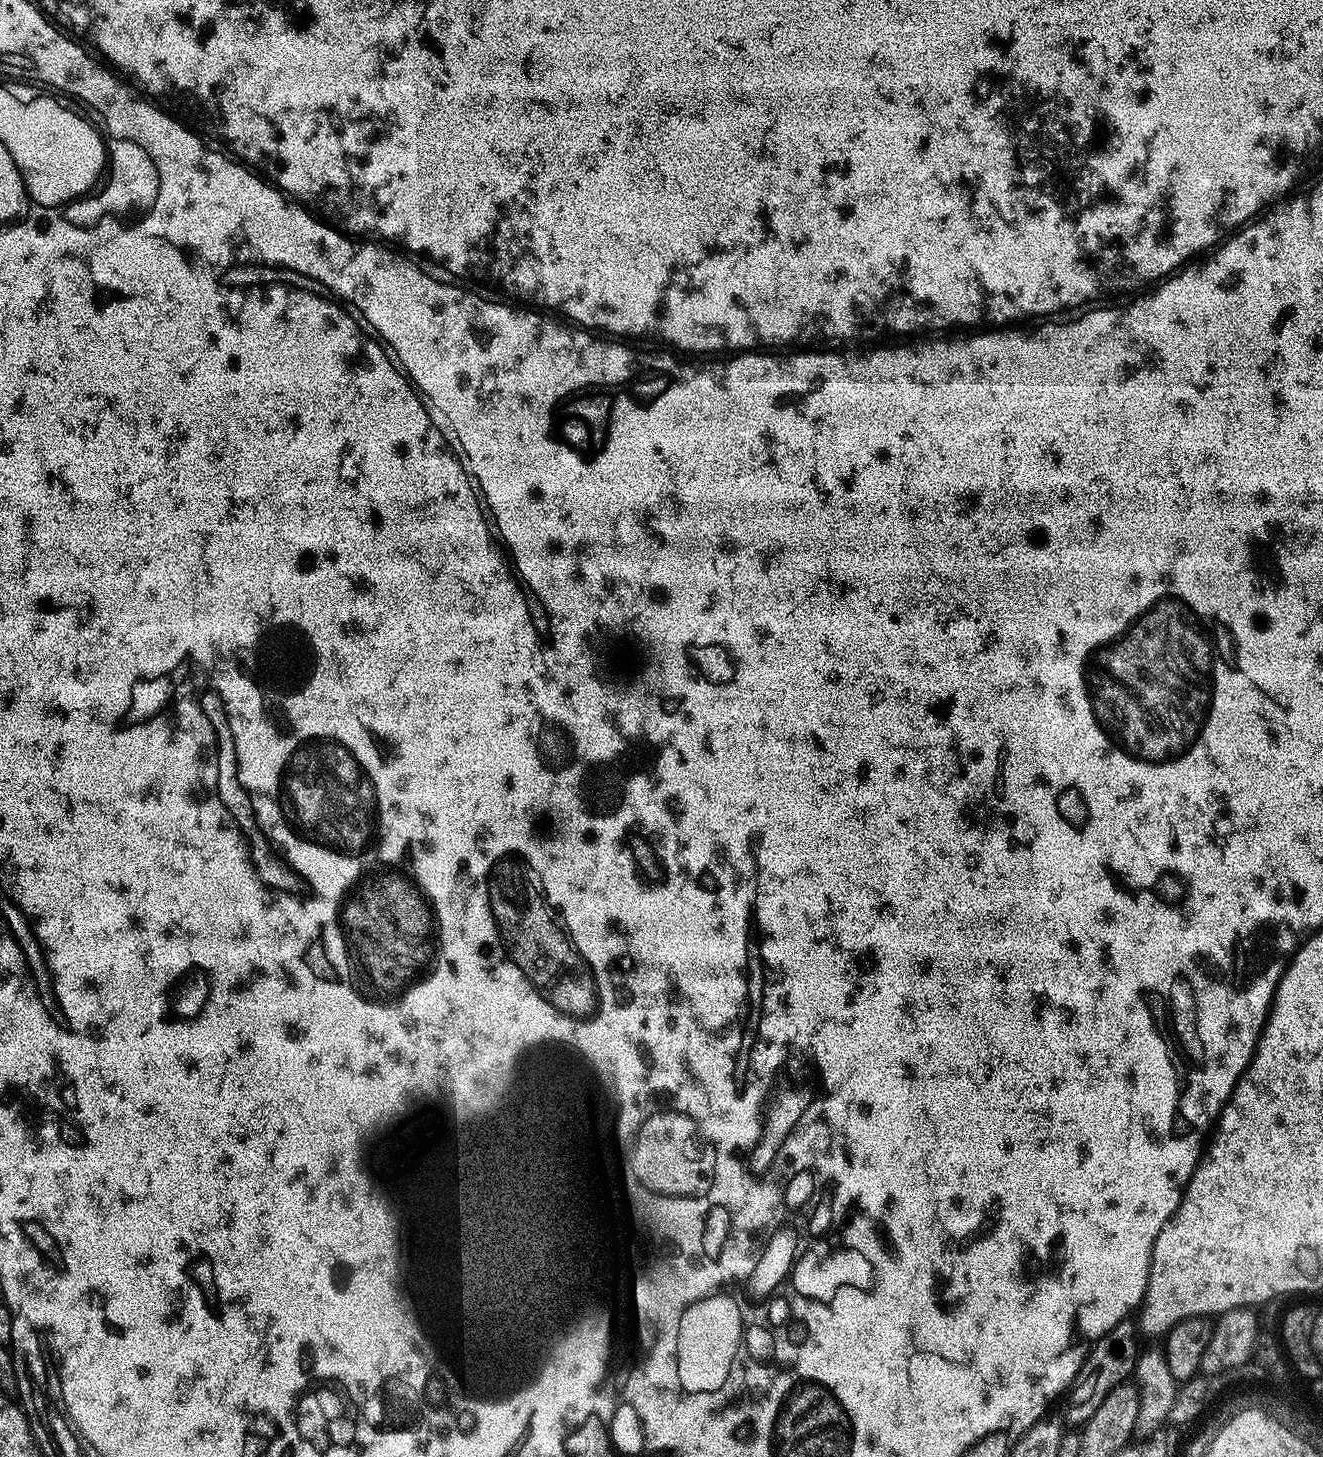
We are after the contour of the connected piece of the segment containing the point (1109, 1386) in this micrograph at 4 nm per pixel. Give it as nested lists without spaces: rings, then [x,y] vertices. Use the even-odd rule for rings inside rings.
[[[1131,1319],[1118,1322],[1114,1330],[1110,1330],[1100,1340],[1095,1341],[1089,1347],[1088,1356],[1080,1367],[1078,1379],[1071,1385],[1067,1393],[1068,1420],[1072,1426],[1082,1426],[1102,1406],[1102,1398],[1114,1390],[1114,1386],[1125,1383],[1136,1371],[1136,1360],[1142,1351],[1141,1337],[1138,1335],[1138,1328]],[[1072,1423],[1072,1424],[1070,1424]]]

